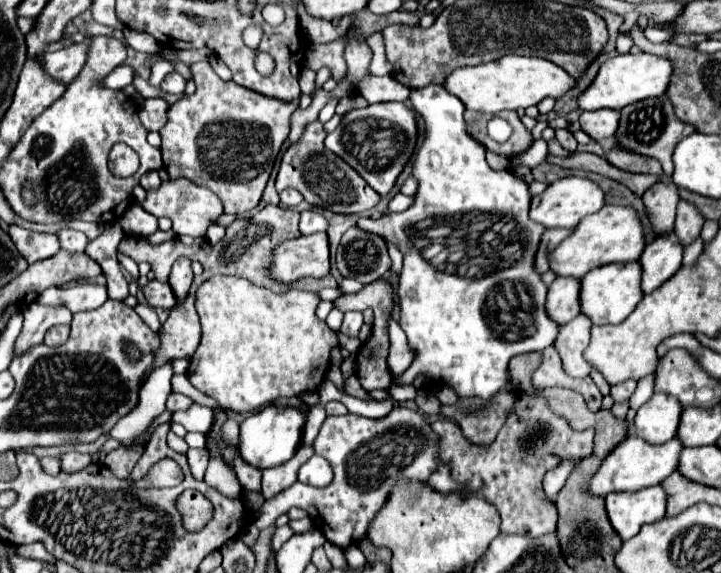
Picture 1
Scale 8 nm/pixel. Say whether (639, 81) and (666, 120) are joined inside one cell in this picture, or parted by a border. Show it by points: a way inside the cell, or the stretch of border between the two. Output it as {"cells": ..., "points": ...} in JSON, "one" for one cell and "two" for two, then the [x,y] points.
{"cells":"two","points":[[620,110],[622,110],[624,107],[630,106],[632,103],[642,101],[642,99],[649,99],[650,97],[659,97],[666,94]]}

